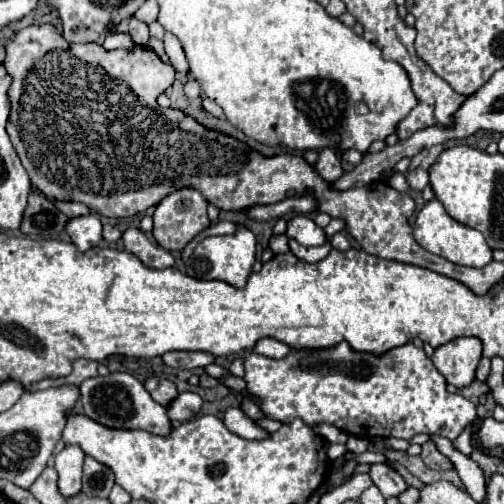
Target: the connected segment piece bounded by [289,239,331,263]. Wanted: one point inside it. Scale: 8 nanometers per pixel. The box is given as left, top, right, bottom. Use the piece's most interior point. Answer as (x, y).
(310, 254)

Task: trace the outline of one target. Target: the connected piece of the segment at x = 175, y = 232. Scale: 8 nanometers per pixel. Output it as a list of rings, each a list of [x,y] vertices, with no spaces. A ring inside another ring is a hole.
[[[177,189],[167,195],[153,213],[153,237],[167,251],[181,251],[197,233],[209,227],[207,199],[197,189]]]

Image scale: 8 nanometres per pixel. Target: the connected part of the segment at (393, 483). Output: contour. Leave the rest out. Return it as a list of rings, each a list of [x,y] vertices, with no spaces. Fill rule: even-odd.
[[[371,465],[369,475],[385,499],[397,497],[399,493],[403,493],[407,489],[405,479],[395,469],[391,469],[389,465]]]

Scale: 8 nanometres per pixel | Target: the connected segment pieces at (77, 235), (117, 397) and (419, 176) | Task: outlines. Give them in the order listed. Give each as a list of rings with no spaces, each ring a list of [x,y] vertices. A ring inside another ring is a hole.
[[[95,215],[71,219],[67,223],[67,233],[79,251],[89,251],[103,239],[101,237],[101,221]]]
[[[111,373],[107,377],[91,377],[81,383],[81,401],[85,415],[109,429],[143,429],[153,435],[167,437],[173,429],[173,423],[167,415],[167,409],[161,407],[145,391],[143,383],[129,373]]]
[[[417,167],[413,171],[407,171],[405,177],[407,177],[409,187],[411,189],[417,189],[417,191],[423,191],[423,187],[429,183],[429,171],[427,169],[421,169],[421,167]]]

